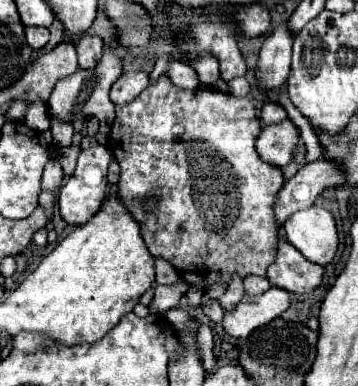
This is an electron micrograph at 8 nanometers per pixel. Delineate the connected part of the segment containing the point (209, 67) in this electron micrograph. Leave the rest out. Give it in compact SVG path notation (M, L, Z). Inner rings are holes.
M202 54L202 56L196 58L196 60L186 60L186 58L182 58L182 62L188 62L188 64L198 72L200 82L214 84L214 82L220 78L218 60L214 60L212 54Z

